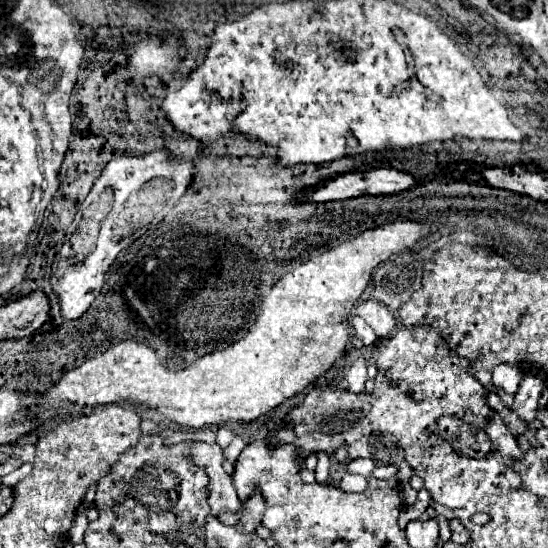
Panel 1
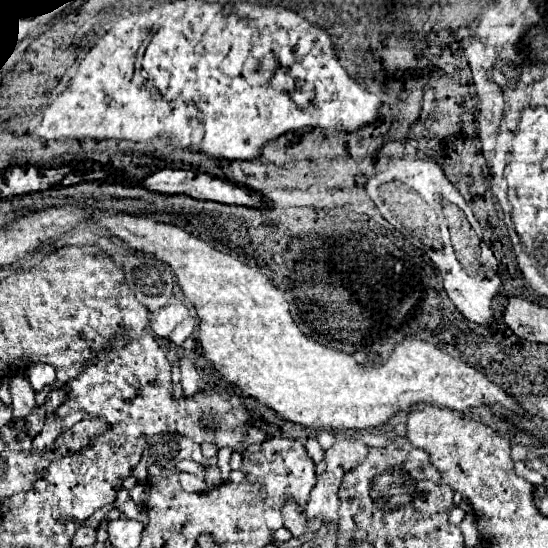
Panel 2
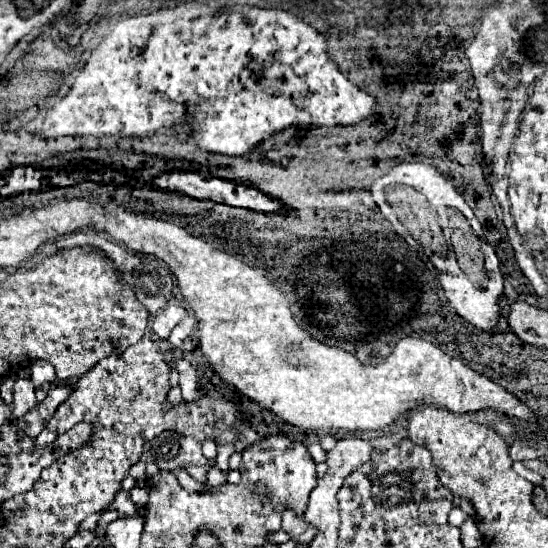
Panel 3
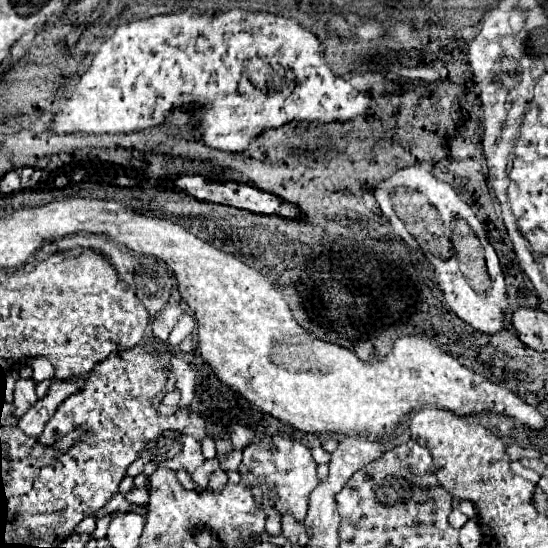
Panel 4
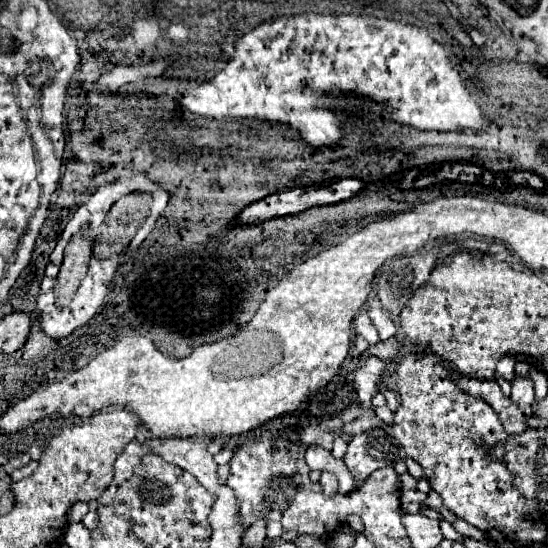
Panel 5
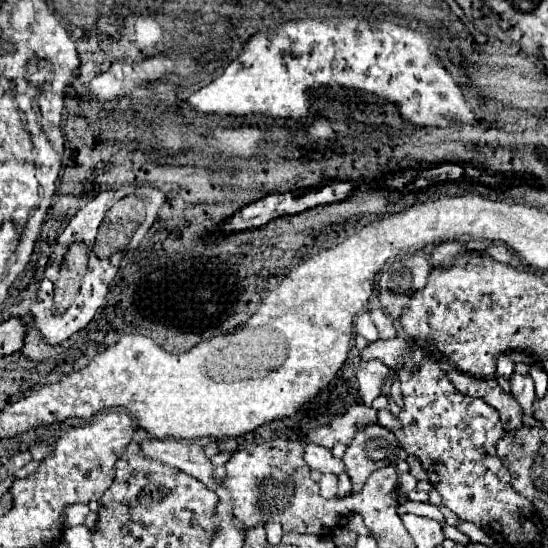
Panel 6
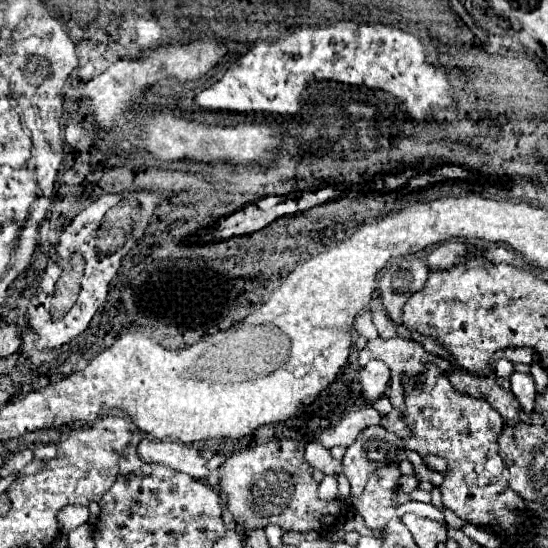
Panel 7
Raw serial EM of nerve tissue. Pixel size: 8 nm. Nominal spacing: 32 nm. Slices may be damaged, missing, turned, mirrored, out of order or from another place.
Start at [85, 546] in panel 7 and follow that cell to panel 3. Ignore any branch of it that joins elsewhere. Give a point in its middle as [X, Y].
[470, 536]

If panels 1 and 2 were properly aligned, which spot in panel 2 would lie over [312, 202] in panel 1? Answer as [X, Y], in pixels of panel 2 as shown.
[235, 202]

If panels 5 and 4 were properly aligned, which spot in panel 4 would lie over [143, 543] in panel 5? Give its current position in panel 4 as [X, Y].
[404, 543]

